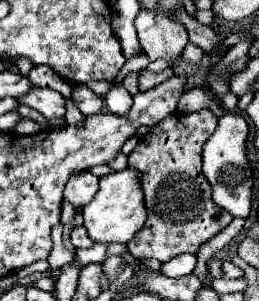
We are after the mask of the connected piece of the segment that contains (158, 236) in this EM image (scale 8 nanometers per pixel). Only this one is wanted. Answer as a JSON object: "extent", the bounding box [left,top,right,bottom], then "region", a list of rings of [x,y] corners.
{"extent":[128,109,232,263],"region":[[[200,109],[196,113],[186,113],[186,115],[170,113],[158,125],[150,127],[150,131],[140,139],[136,149],[130,153],[128,167],[140,171],[144,203],[148,211],[146,225],[128,243],[128,249],[134,255],[134,259],[152,257],[152,259],[158,259],[160,263],[166,263],[180,253],[198,253],[202,243],[216,237],[232,221],[232,215],[226,209],[220,209],[218,205],[214,205],[210,197],[210,185],[208,181],[204,181],[204,175],[202,175],[202,147],[208,141],[208,137],[214,133],[216,125],[218,125],[218,117],[210,109]]]}

